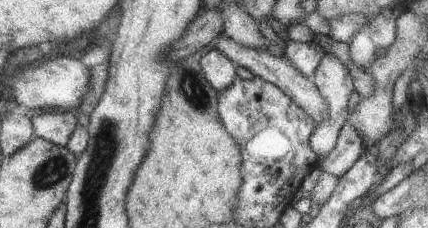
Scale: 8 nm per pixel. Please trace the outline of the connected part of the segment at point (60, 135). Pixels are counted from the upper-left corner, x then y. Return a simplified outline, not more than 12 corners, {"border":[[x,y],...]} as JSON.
{"border":[[47,109],[32,116],[35,137],[65,148],[76,111]]}

